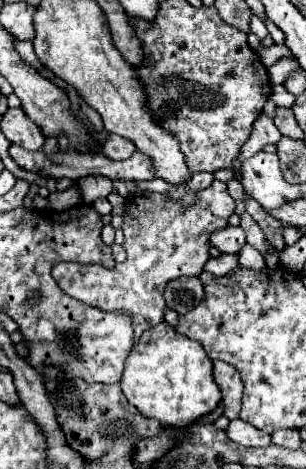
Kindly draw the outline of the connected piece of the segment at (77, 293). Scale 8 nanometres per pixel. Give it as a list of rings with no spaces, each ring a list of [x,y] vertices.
[[[212,181],[210,187],[196,193],[196,201],[186,205],[180,199],[172,199],[166,193],[134,193],[128,199],[122,215],[124,251],[126,261],[116,263],[112,269],[84,267],[82,263],[58,263],[52,269],[52,277],[58,287],[100,311],[124,313],[132,321],[134,345],[140,335],[164,321],[164,287],[168,281],[182,275],[200,275],[204,263],[210,259],[210,235],[228,225],[228,217],[234,213],[234,199],[228,195],[226,183]]]

